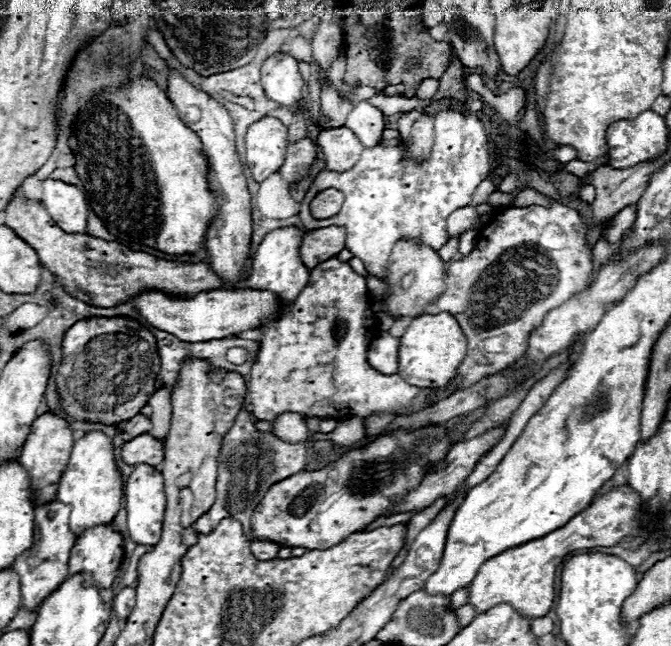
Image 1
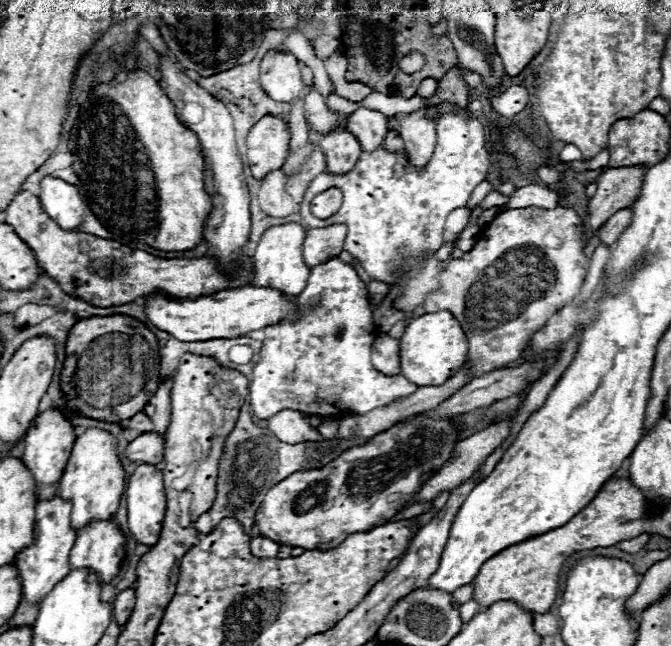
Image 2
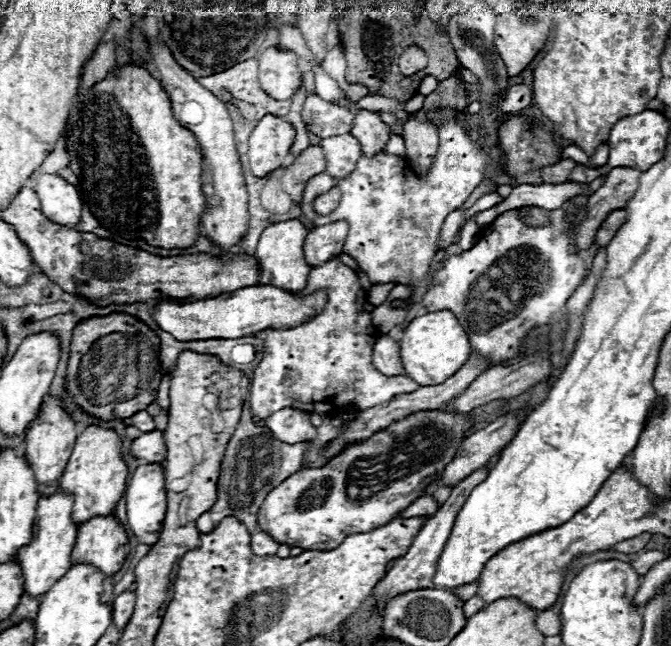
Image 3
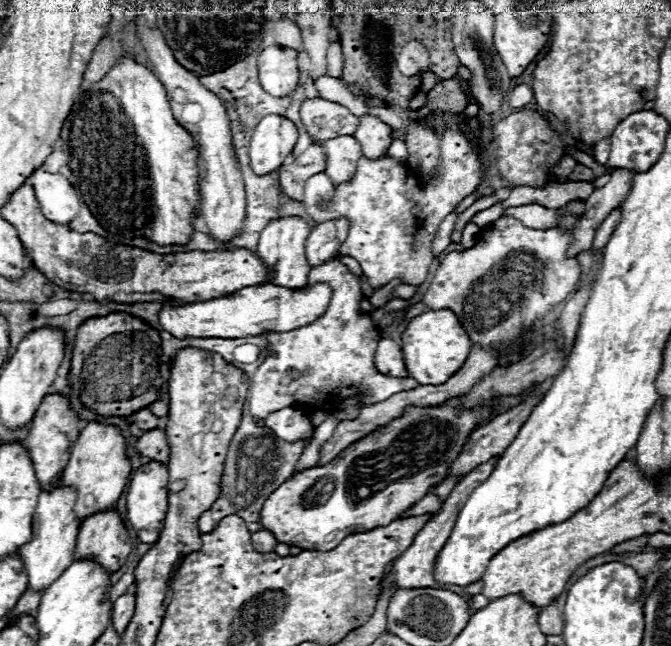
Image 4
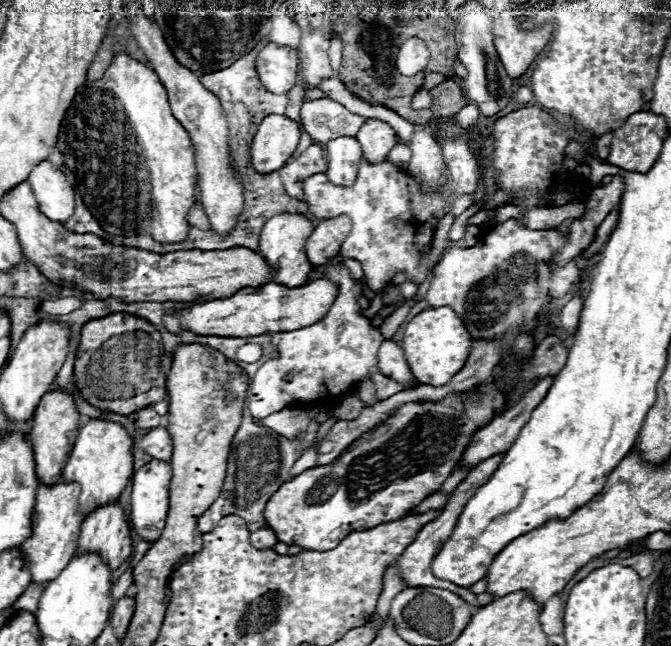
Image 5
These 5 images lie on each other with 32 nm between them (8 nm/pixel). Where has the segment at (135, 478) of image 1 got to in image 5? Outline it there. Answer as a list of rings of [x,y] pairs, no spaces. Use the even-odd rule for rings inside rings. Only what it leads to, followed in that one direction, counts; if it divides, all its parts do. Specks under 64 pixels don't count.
[[[152,460],[146,466],[142,466],[134,478],[132,478],[132,496],[130,496],[130,522],[136,534],[142,540],[154,542],[162,534],[166,516],[168,516],[168,506],[170,506],[170,462],[162,460]]]

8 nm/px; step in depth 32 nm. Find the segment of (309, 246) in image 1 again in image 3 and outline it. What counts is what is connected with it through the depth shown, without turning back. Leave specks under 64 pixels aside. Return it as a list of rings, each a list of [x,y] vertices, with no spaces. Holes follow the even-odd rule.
[[[346,220],[310,228],[306,242],[304,242],[306,262],[314,266],[314,264],[324,264],[326,260],[330,260],[330,256],[338,256],[346,240],[346,234],[348,234]]]

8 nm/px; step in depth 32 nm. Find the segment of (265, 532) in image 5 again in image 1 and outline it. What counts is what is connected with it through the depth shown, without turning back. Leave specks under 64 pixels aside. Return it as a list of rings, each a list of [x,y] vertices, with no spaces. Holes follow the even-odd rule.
[[[252,540],[250,548],[258,560],[272,560],[278,556],[278,550],[280,550],[280,546],[270,540]]]

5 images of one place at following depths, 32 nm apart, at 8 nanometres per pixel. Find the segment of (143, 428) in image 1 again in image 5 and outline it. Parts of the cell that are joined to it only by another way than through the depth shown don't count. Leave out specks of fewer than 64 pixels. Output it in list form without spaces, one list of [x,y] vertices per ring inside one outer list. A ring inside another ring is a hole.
[[[146,406],[146,408],[138,410],[134,416],[136,416],[138,428],[146,428],[146,430],[156,428],[156,426],[160,426],[160,422],[162,422],[162,416],[160,416],[152,406]]]

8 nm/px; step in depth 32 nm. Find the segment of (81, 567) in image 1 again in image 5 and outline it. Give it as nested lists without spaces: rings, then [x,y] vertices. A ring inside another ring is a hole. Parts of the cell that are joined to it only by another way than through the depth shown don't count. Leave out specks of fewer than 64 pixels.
[[[120,500],[98,506],[84,518],[78,552],[100,552],[114,570],[132,554],[132,546],[134,542],[130,536],[128,516]]]

